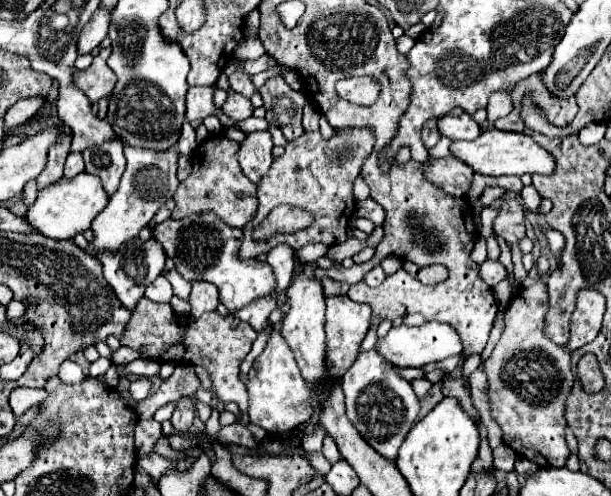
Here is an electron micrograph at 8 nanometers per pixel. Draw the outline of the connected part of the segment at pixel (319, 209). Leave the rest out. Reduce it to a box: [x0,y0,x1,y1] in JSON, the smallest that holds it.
[241,129,373,259]

